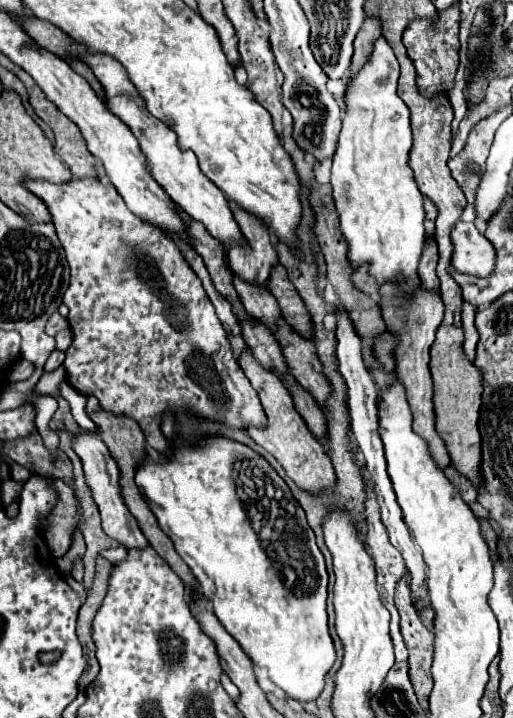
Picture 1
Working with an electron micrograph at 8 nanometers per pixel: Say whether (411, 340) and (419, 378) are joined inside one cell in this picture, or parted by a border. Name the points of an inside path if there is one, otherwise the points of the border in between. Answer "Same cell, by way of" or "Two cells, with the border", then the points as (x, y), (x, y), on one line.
Same cell, by way of (419, 358)

